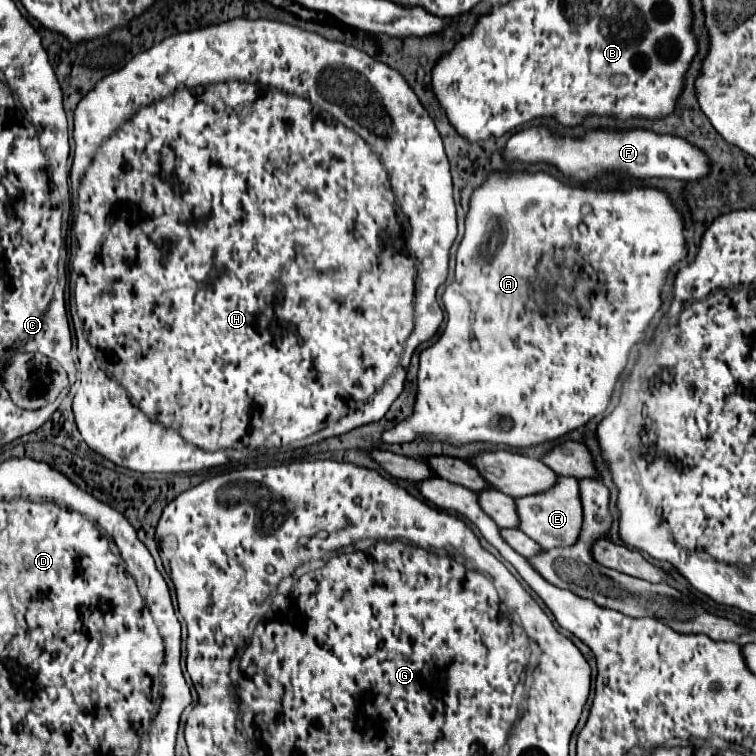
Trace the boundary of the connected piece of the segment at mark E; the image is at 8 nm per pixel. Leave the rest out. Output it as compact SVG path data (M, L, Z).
M558 476L558 484L550 488L550 492L542 492L538 496L522 496L516 498L516 512L518 512L518 530L538 542L544 550L570 546L576 542L580 526L582 526L582 504L578 496L578 480Z

